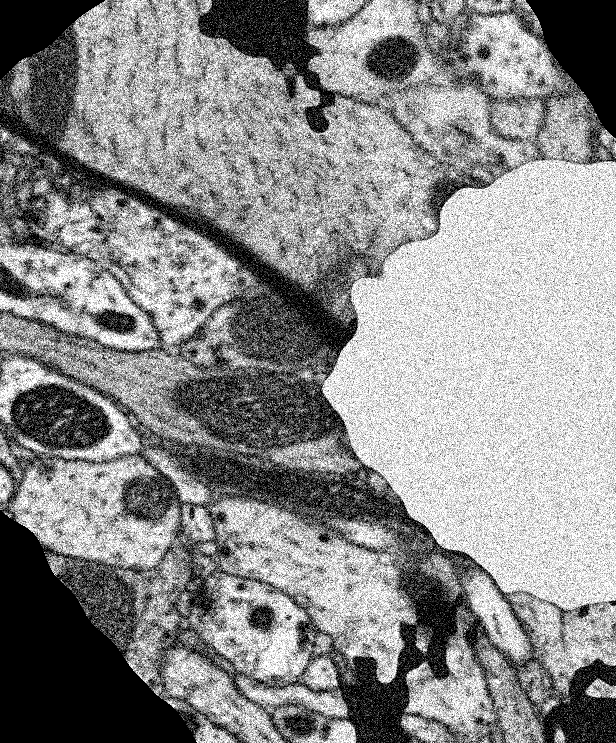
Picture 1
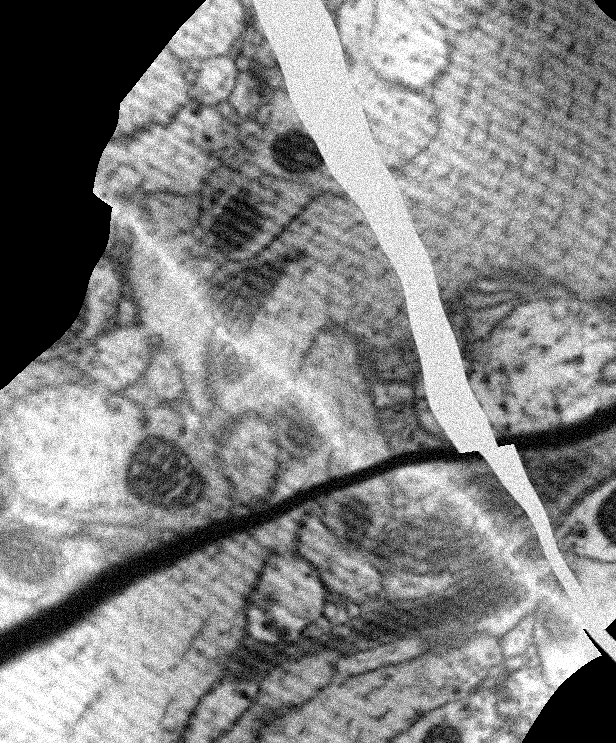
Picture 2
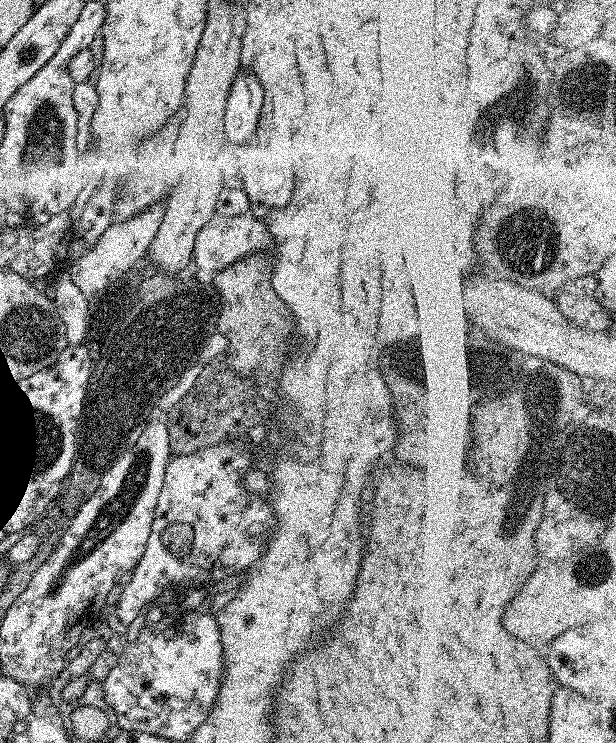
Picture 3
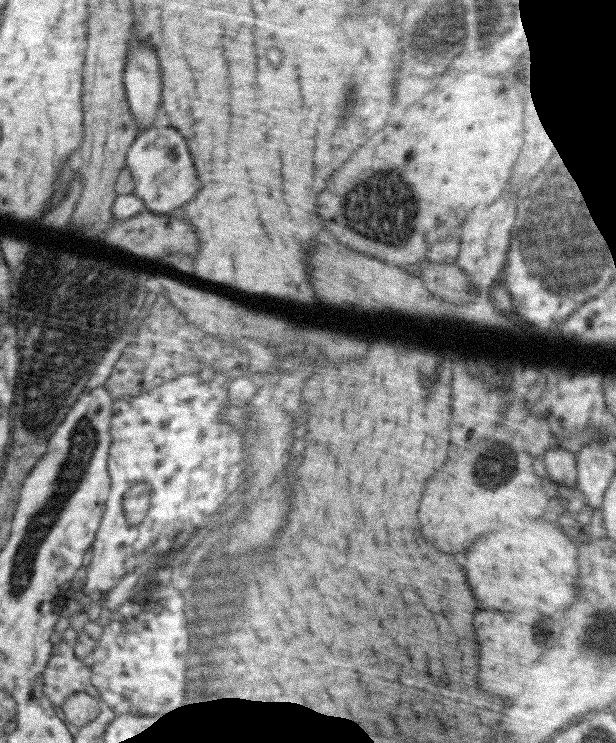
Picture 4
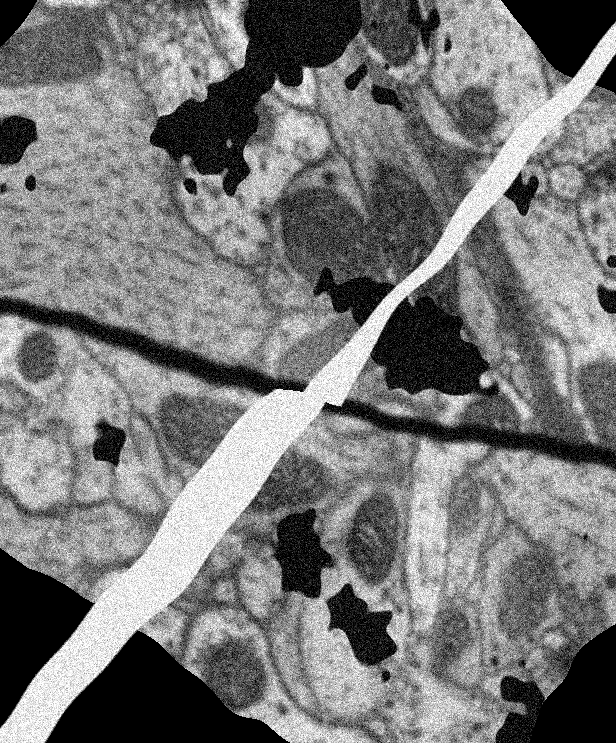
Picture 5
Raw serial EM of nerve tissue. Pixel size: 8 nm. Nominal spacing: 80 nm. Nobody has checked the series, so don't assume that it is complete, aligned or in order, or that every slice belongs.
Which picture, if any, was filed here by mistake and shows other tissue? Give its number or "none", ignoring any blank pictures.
none

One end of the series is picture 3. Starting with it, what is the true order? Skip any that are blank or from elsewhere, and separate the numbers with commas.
3, 4, 2, 1, 5

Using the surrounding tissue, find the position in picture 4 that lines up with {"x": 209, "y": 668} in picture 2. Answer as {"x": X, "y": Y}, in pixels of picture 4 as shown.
{"x": 177, "y": 71}

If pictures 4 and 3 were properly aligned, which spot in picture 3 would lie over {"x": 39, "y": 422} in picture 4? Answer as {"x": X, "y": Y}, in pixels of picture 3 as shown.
{"x": 102, "y": 453}

